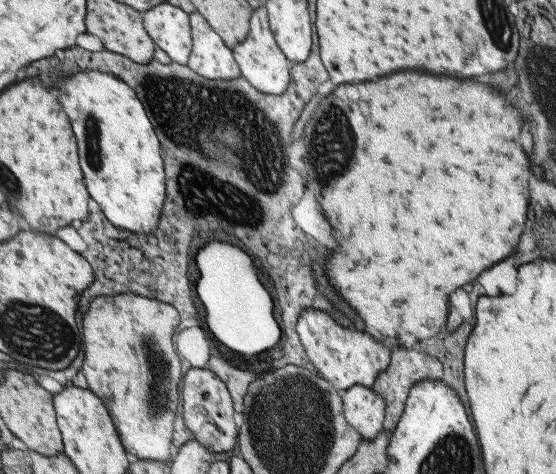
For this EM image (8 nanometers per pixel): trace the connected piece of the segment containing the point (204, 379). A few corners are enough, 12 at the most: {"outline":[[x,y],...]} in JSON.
{"outline":[[207,368],[181,378],[180,414],[201,448],[236,444],[228,390]]}

